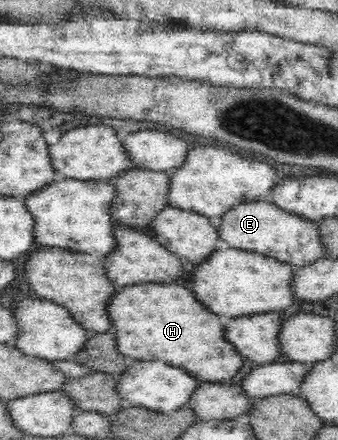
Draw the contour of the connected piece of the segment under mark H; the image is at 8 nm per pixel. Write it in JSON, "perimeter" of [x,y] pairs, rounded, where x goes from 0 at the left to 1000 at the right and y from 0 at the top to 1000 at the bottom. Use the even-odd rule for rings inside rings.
{"perimeter":[[[429,641],[358,657],[320,682],[320,725],[343,745],[343,791],[402,818],[485,818],[544,839],[580,868],[678,866],[719,830],[710,802],[663,770],[663,730],[580,682],[547,645]]]}

